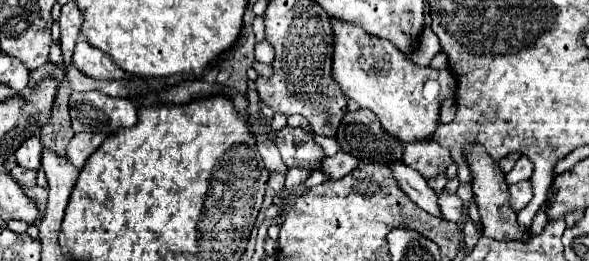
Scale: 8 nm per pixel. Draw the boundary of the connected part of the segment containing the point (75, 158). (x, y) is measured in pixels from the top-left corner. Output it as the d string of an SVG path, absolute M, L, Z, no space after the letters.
M81 132L81 134L75 134L67 146L67 156L69 156L69 162L81 170L83 164L87 162L87 158L103 144L103 140L109 138L109 134L91 134L91 132Z

